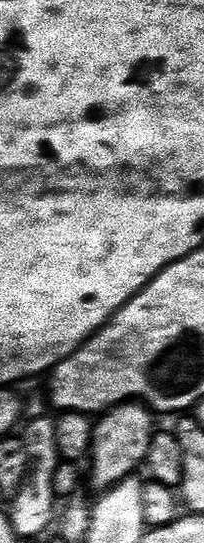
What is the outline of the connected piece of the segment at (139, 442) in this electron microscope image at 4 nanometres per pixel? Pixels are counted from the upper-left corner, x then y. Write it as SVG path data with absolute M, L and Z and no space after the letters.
M130 400L113 406L104 411L96 419L93 427L93 449L91 451L91 463L93 462L93 486L97 492L104 492L110 486L121 482L124 478L136 475L137 469L142 469L147 448L151 448L151 440L155 433L153 427L154 411L148 406Z

